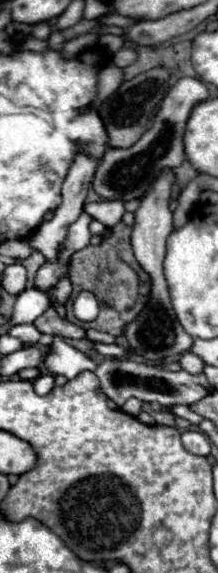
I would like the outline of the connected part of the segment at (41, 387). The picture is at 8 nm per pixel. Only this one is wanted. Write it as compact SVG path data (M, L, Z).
M53 374L39 376L37 380L33 380L33 384L35 384L35 392L37 392L39 396L45 396L45 394L51 392L51 388L53 388Z

